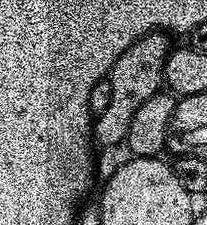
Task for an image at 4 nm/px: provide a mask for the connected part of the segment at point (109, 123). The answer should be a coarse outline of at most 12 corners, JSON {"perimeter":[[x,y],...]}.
{"perimeter":[[171,36],[140,37],[112,65],[108,109],[92,139],[121,144],[132,116],[163,90]]}

